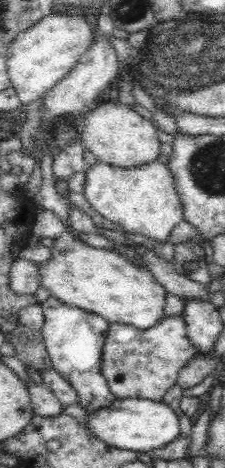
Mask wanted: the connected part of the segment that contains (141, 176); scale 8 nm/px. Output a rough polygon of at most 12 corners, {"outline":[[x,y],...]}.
{"outline":[[168,165],[86,167],[85,200],[164,242],[183,220]]}

